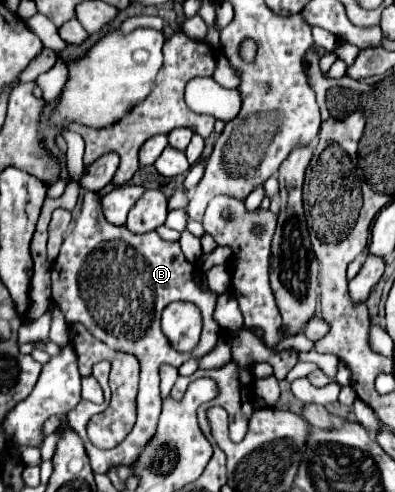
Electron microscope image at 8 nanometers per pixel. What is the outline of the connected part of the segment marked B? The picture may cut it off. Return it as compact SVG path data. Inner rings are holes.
M86 191L84 195L84 205L82 205L82 213L76 221L76 227L72 231L72 235L68 235L62 243L62 249L60 249L60 255L58 259L54 261L52 265L52 301L58 305L58 309L64 313L66 321L68 323L82 323L96 339L100 339L102 343L114 347L114 349L120 349L120 351L126 351L126 353L132 353L138 357L140 361L140 395L138 395L138 421L134 425L134 431L128 433L128 437L114 449L110 451L104 451L104 449L98 449L90 443L88 435L86 435L86 423L90 421L92 415L104 411L108 407L111 400L111 390L109 387L109 373L110 363L98 363L94 365L92 369L92 375L98 379L98 383L102 383L102 389L104 389L104 403L96 405L92 401L86 401L82 399L70 413L68 413L68 419L70 419L70 427L78 433L78 437L82 439L84 443L84 449L86 449L86 455L90 459L90 467L92 471L98 471L98 473L106 473L108 467L112 465L118 465L118 463L124 463L124 465L130 465L138 453L142 451L142 447L148 443L148 439L154 435L156 431L156 423L158 423L158 415L160 415L160 405L162 405L162 397L160 397L160 377L158 377L158 367L162 363L170 363L174 367L180 367L186 359L190 357L204 357L210 349L216 347L218 339L224 335L224 331L220 329L220 325L212 319L212 313L214 313L214 307L216 307L216 299L218 295L216 293L206 293L202 291L196 283L194 283L194 277L198 275L198 267L190 261L186 261L186 257L182 255L180 251L180 243L178 241L164 241L160 239L160 235L156 231L150 231L146 235L136 235L132 231L126 229L126 225L112 225L104 219L102 215L102 207L100 207L100 197L96 193L90 193ZM172 301L190 301L194 305L198 305L198 309L202 311L202 339L200 343L196 345L196 349L192 349L190 353L178 353L176 349L172 349L170 341L166 341L164 333L162 333L162 327L160 327L160 315L164 311L166 305L170 305Z

